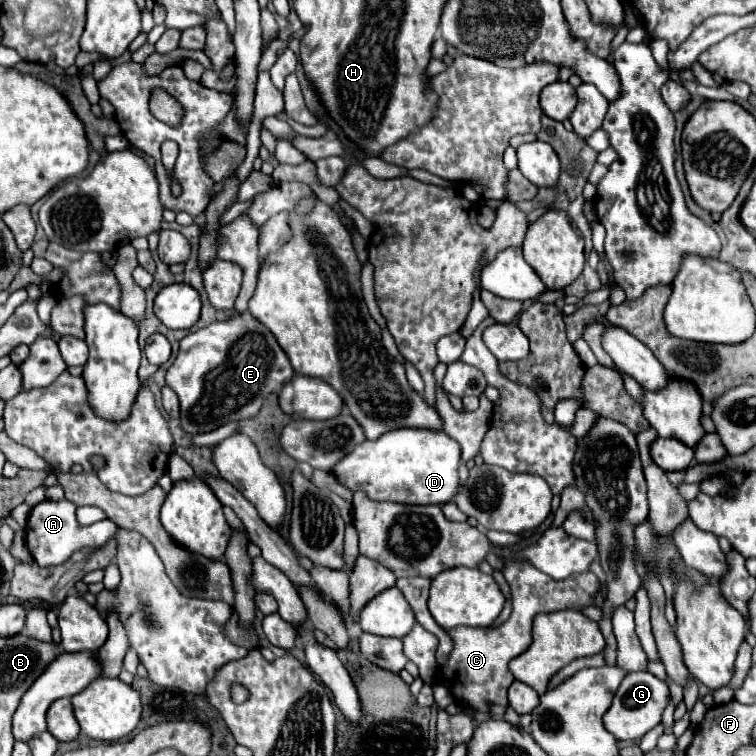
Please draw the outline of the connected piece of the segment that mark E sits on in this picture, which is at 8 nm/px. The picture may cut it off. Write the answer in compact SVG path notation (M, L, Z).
M244 310L244 312L234 312L234 316L228 320L212 322L210 326L188 334L180 342L180 352L166 374L166 384L180 398L180 426L190 434L204 434L228 422L240 422L244 418L258 416L268 394L278 390L292 376L294 376L294 370L290 366L286 352L278 344L276 336L248 310Z

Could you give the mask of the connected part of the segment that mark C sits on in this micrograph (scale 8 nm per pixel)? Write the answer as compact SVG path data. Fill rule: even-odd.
M504 562L504 578L510 584L512 590L512 604L514 610L510 618L496 628L452 628L448 630L448 636L454 642L452 652L446 658L444 664L444 676L450 682L450 694L456 698L456 702L462 702L460 706L472 708L482 714L490 714L490 704L508 706L506 690L514 682L514 676L508 670L508 662L522 654L530 642L532 642L532 618L538 612L554 612L564 608L580 608L592 604L592 594L598 590L600 582L596 574L578 574L568 580L552 580L540 570L534 570L532 564L526 562Z

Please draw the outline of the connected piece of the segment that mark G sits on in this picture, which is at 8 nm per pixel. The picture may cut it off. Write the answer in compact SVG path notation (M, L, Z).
M634 672L628 674L622 684L618 686L612 706L608 708L608 712L604 714L604 728L616 738L616 740L638 740L642 738L648 730L652 730L660 720L662 720L662 712L666 708L668 702L668 684L658 680L654 674L650 672Z

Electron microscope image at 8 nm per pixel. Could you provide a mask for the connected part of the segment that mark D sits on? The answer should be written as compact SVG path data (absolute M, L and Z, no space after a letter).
M402 428L382 434L378 440L366 440L340 460L332 474L352 492L364 492L376 502L396 504L446 504L458 492L460 444L446 432L422 432Z

